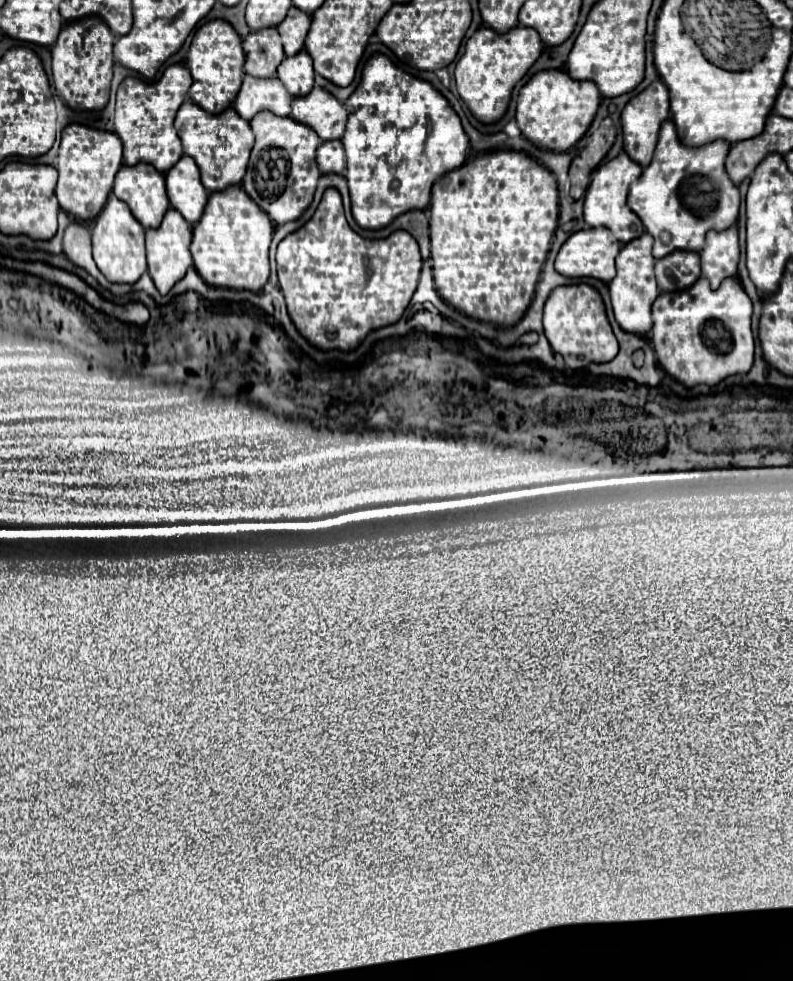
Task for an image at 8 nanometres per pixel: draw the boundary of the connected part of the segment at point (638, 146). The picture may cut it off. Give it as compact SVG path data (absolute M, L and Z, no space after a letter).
M656 79L652 81L642 93L638 93L636 97L632 97L624 111L622 111L622 133L624 133L624 151L642 167L648 167L648 163L652 161L654 149L656 149L656 141L658 141L658 129L660 125L668 119L670 115L670 107L668 107L668 87Z

